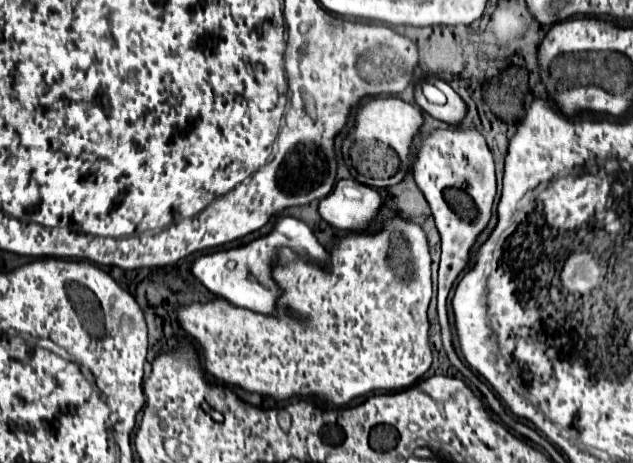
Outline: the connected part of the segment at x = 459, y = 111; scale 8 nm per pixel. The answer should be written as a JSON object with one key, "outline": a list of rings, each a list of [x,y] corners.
{"outline":[[[440,84],[440,86],[442,86],[444,92],[448,94],[448,102],[446,102],[444,106],[438,106],[438,104],[428,102],[426,96],[422,94],[420,86],[416,86],[416,102],[418,102],[418,106],[420,106],[424,112],[428,112],[430,116],[434,116],[434,118],[438,118],[438,120],[442,120],[442,122],[446,122],[446,124],[456,126],[456,124],[460,124],[460,122],[464,120],[464,116],[466,116],[466,112],[468,112],[468,106],[466,106],[466,102],[464,102],[450,86],[446,86],[446,84]]]}

